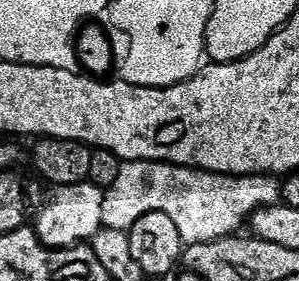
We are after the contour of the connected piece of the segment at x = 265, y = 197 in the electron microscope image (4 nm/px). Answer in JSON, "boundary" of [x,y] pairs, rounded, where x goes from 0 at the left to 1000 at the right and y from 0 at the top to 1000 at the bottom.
{"boundary":[[[411,577],[401,630],[388,641],[388,655],[375,655],[375,669],[348,680],[344,698],[344,790],[351,811],[388,811],[391,819],[418,819],[431,826],[455,797],[455,783],[468,783],[468,769],[482,769],[495,747],[532,747],[562,769],[575,769],[575,783],[589,783],[589,811],[602,811],[602,840],[612,865],[669,868],[696,854],[736,854],[739,847],[766,847],[793,836],[806,804],[819,808],[846,776],[853,747],[876,747],[890,733],[926,733],[936,719],[936,648],[916,626],[719,626],[686,612],[642,612],[629,591],[575,591],[562,577]]]}

